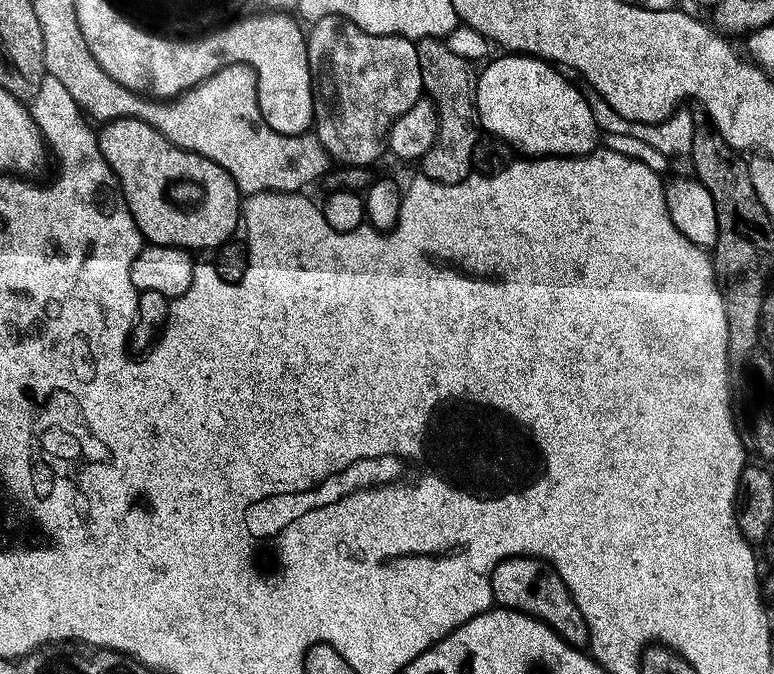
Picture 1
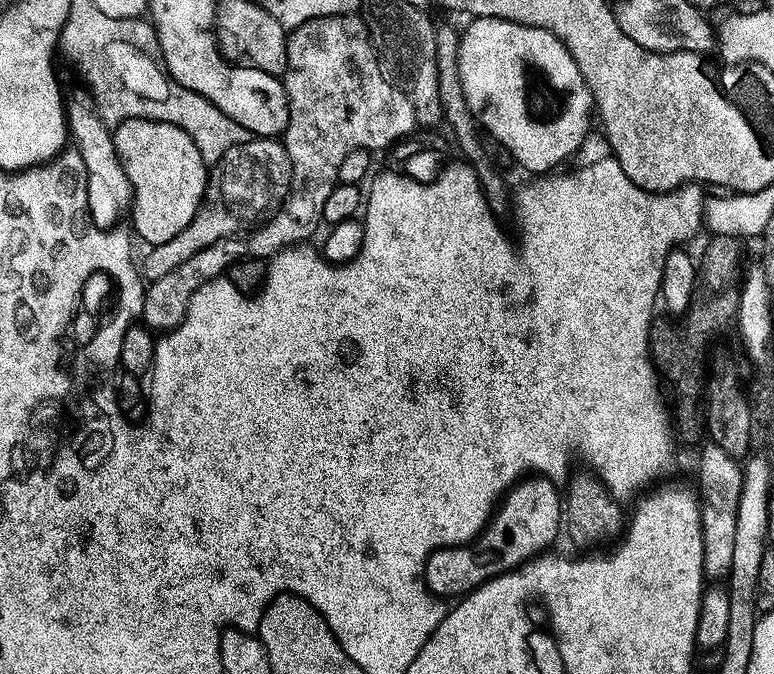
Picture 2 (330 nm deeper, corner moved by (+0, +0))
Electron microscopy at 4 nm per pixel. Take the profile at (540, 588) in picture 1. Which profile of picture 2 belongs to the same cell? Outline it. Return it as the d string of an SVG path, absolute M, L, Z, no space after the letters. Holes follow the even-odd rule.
M528 474L517 480L499 501L488 527L475 540L455 548L438 548L428 555L424 582L429 592L437 598L460 598L479 584L547 553L556 535L562 532L562 496L559 491L556 493L556 488L557 485L546 476Z

